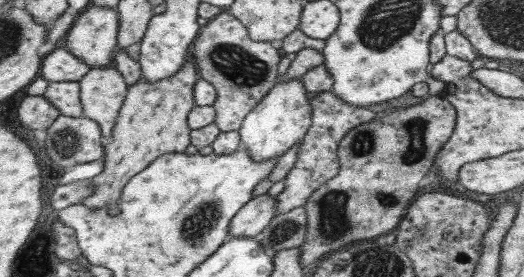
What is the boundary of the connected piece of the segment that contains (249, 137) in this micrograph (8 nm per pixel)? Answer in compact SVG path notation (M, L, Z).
M280 78L253 106L238 129L239 143L253 161L277 159L302 141L311 123L310 98L311 95L305 92L300 79L285 81Z

